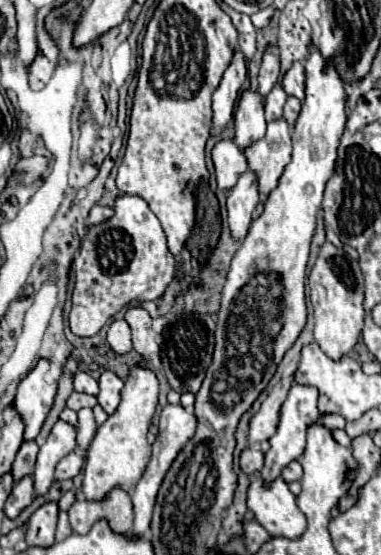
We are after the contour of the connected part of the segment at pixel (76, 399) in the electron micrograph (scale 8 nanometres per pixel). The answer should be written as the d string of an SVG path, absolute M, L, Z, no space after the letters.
M73 391L71 397L67 399L67 407L73 409L73 411L79 411L83 407L95 407L97 405L97 399L93 395L85 395L85 393L77 393Z

